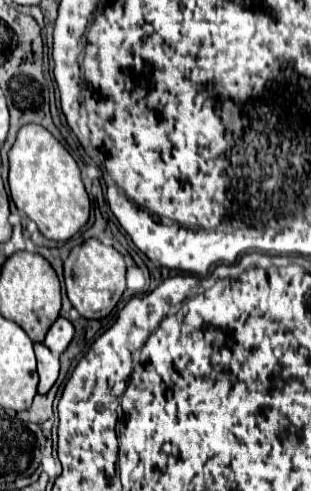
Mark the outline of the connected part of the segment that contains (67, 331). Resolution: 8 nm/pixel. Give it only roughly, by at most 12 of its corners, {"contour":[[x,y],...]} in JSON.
{"contour":[[59,317],[45,337],[51,353],[61,355],[71,339],[73,325]]}

